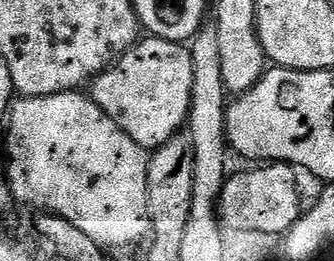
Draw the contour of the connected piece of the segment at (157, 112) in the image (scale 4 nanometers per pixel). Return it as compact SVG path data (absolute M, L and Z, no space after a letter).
M143 36L127 53L94 78L88 89L89 96L109 115L140 148L153 151L168 143L172 135L183 132L190 116L192 103L192 55L185 44Z

